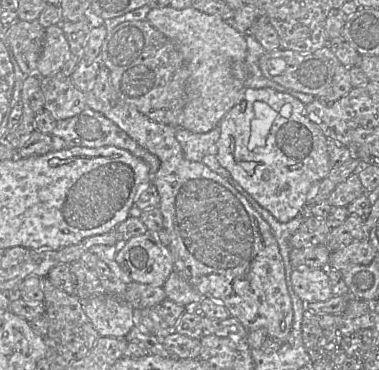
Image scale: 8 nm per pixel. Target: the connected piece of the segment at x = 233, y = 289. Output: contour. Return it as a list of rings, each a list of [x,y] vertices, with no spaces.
[[[101,65],[86,96],[88,108],[110,119],[160,160],[160,167],[152,183],[160,196],[158,208],[163,216],[163,229],[169,236],[169,250],[174,259],[175,271],[202,297],[223,304],[230,316],[236,318],[247,331],[262,328],[268,337],[285,343],[292,328],[293,309],[282,257],[269,224],[224,177],[210,170],[203,162],[189,161],[184,157],[176,139],[176,128],[149,119],[135,106],[121,99],[112,85],[109,70],[104,65]]]

